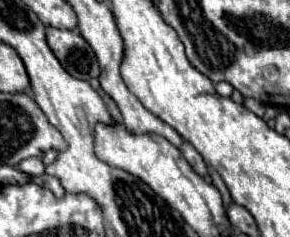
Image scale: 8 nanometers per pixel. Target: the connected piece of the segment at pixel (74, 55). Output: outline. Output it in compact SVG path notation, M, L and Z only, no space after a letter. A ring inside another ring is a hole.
M46 28L46 38L54 56L60 60L68 74L80 80L92 80L100 76L100 66L92 48L78 32Z

